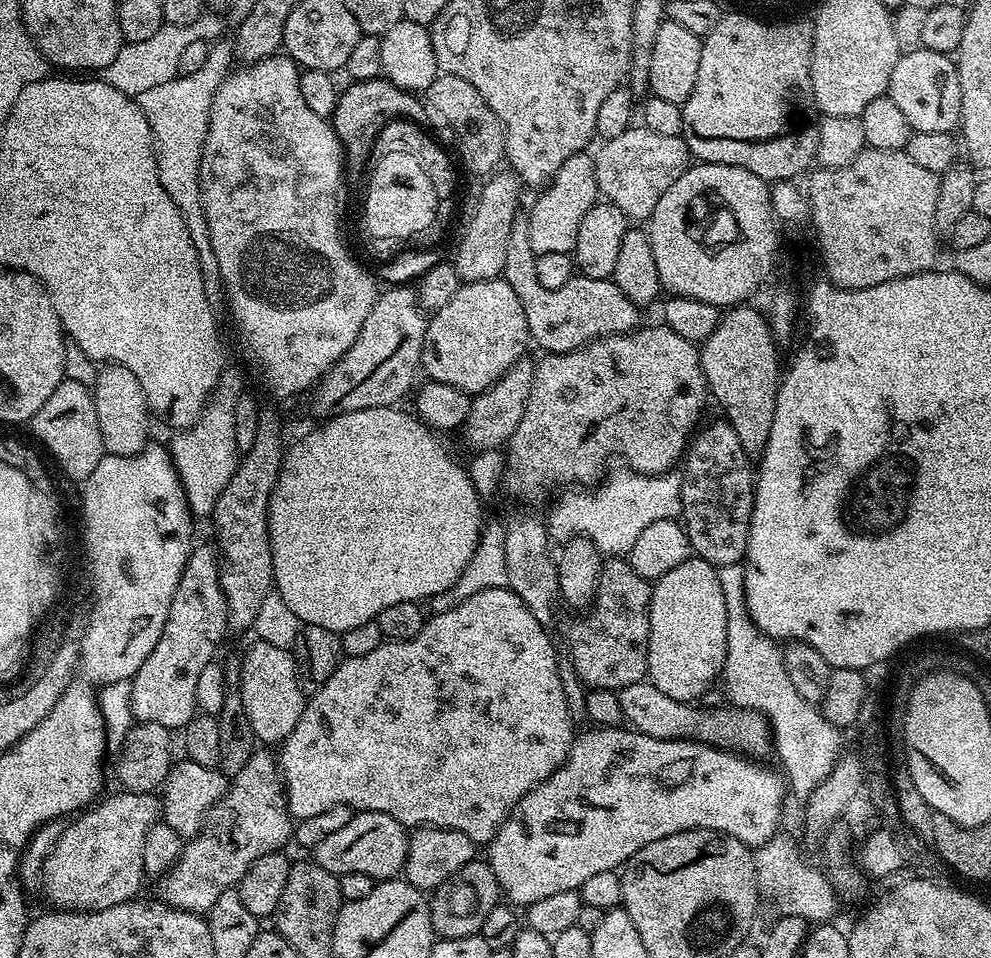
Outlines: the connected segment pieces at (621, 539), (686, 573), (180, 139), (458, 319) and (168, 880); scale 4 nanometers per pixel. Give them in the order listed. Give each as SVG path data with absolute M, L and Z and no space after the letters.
M631 470L620 471L624 472L609 471L599 483L587 490L564 490L559 493L561 496L553 502L548 520L546 519L547 531L553 541L567 542L575 536L582 536L605 557L620 558L631 550L634 542L638 542L638 534L642 534L650 522L662 522L681 515L679 471L665 472L663 476L644 476L641 472Z
M699 558L682 561L674 570L655 581L652 605L648 608L648 675L647 679L666 698L685 702L699 701L708 688L721 679L726 662L726 598L722 598L720 573L710 562Z
M220 38L209 47L206 63L194 74L177 75L168 82L159 83L150 90L141 92L138 103L150 130L156 147L156 165L162 190L170 194L170 202L178 206L186 230L190 230L190 242L198 254L198 266L202 270L202 286L206 288L206 298L214 306L224 300L224 284L218 274L218 258L214 258L214 246L210 246L210 226L206 226L206 214L200 193L200 159L202 146L206 142L208 129L208 107L224 77L234 68L232 40Z
M503 278L461 283L446 306L431 313L424 329L420 366L428 380L446 382L469 394L497 384L530 348L522 302Z
M271 751L253 752L250 762L242 766L238 775L231 777L223 798L214 806L210 806L210 810L205 814L200 833L185 843L174 866L166 875L159 877L159 899L163 903L183 912L206 914L223 892L239 885L242 874L250 870L255 860L262 858L262 854L281 851L285 847L283 844L293 839L294 821L292 815L288 813L288 801L284 794L284 781L280 775L278 760L273 753L271 756L268 752Z

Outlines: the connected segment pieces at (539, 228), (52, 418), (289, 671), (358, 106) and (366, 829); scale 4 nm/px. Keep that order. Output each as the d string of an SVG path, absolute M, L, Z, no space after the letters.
M587 151L574 154L558 166L544 192L526 212L528 217L528 237L530 246L536 254L572 254L578 242L578 226L586 210L598 202L600 191L596 181L596 161Z
M63 380L42 402L38 414L30 421L32 432L44 443L44 448L56 459L56 464L72 480L83 482L94 474L94 466L106 455L102 434L98 430L98 414L94 414L94 402L90 388L72 380Z
M256 640L248 648L248 653L244 656L244 661L238 664L240 670L239 694L242 698L242 706L246 710L246 718L250 718L250 730L254 730L257 741L264 746L279 746L284 743L284 739L298 726L298 718L302 714L306 703L306 693L300 689L298 674L296 673L296 663L291 651L278 646L270 646L270 642Z
M383 78L358 80L349 85L348 89L340 92L330 123L334 134L338 134L338 142L344 151L346 176L350 181L358 179L360 175L361 179L365 175L374 156L378 134L390 121L410 120L414 124L423 125L426 121L426 110L419 95L402 90L394 86L394 82Z
M357 811L350 823L318 842L318 846L311 849L310 856L322 866L322 870L330 870L335 876L366 874L375 882L391 880L403 873L408 857L408 837L404 825L390 818L390 814Z

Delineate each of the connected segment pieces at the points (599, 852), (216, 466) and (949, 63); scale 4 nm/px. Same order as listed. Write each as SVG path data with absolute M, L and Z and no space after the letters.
M599 726L589 727L589 732L584 732L575 737L572 741L572 749L568 755L568 760L555 772L554 775L546 782L542 782L538 787L530 790L527 794L520 799L515 806L512 808L511 814L505 818L502 822L502 826L496 831L496 837L486 846L486 862L492 867L492 873L496 879L499 891L504 892L509 896L513 905L521 904L521 906L527 906L534 902L542 902L542 898L550 898L550 894L562 894L562 890L570 890L575 892L582 886L582 882L586 882L586 878L591 878L592 875L598 874L601 870L616 870L623 866L629 858L634 854L638 854L638 850L642 850L642 846L650 846L650 842L658 842L658 838L663 836L669 836L670 834L678 834L679 832L685 832L686 830L694 830L695 828L705 828L711 832L723 832L726 836L733 836L738 842L748 845L749 848L755 850L760 847L761 844L766 843L772 836L777 835L781 831L780 828L780 811L784 808L784 792L786 793L786 780L783 775L775 767L767 768L767 763L757 762L755 759L747 756L741 756L738 752L729 752L726 748L715 748L712 744L702 744L699 740L663 740L662 738L650 738L646 734L637 732L628 726L621 726L619 728L601 728Z
M225 367L220 374L220 380L216 384L216 390L212 394L204 413L196 419L189 428L177 431L170 443L172 461L176 467L178 478L182 482L182 490L188 499L188 508L193 517L207 517L214 510L216 499L222 487L222 475L220 476L220 436L231 438L234 434L234 414L236 413L236 401L241 395L240 376L232 369Z
M916 46L913 52L905 51L894 66L894 74L890 74L886 94L902 109L913 132L952 132L960 123L962 86L951 55L923 46Z

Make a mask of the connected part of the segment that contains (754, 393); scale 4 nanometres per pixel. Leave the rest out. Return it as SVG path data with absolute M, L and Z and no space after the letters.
M733 306L723 313L710 338L706 338L699 345L700 365L704 371L704 377L708 380L708 391L711 399L717 400L724 407L726 423L734 426L734 434L742 442L742 450L753 458L759 458L764 454L764 447L770 438L770 425L774 423L774 406L776 405L776 391L780 389L782 379L782 364L780 368L780 356L776 353L778 341L772 335L772 326L768 323L765 313L749 306Z

